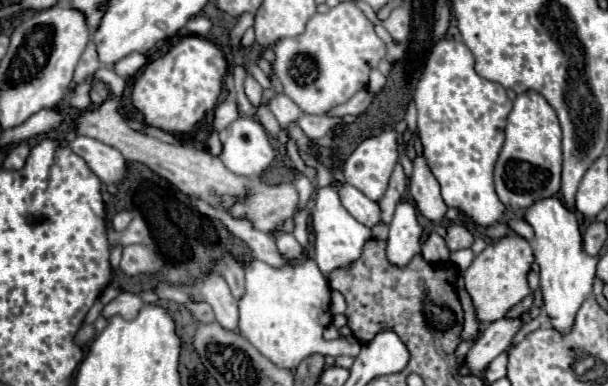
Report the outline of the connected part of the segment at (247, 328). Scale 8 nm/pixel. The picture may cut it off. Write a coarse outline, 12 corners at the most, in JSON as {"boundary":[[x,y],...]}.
{"boundary":[[252,260],[240,334],[280,368],[326,342],[330,286],[316,262]]}

